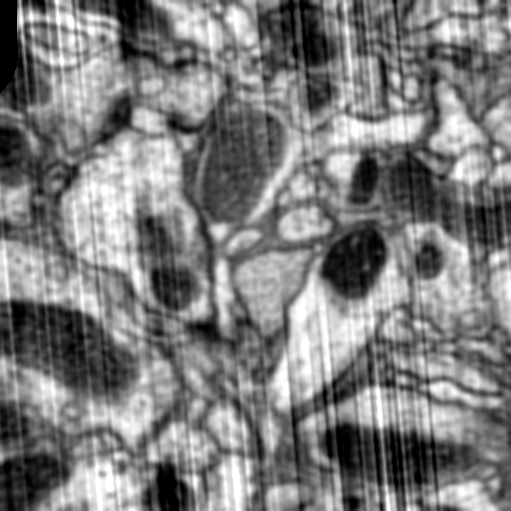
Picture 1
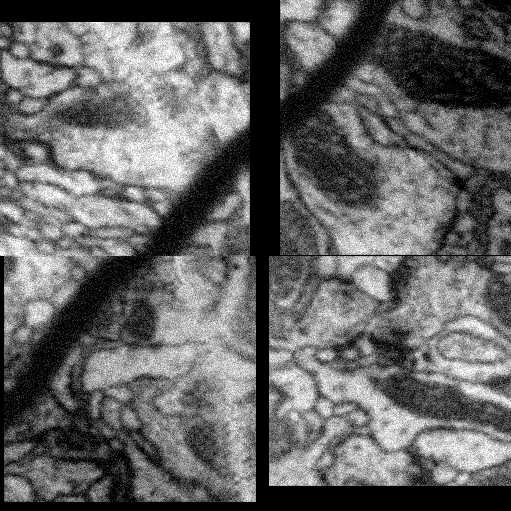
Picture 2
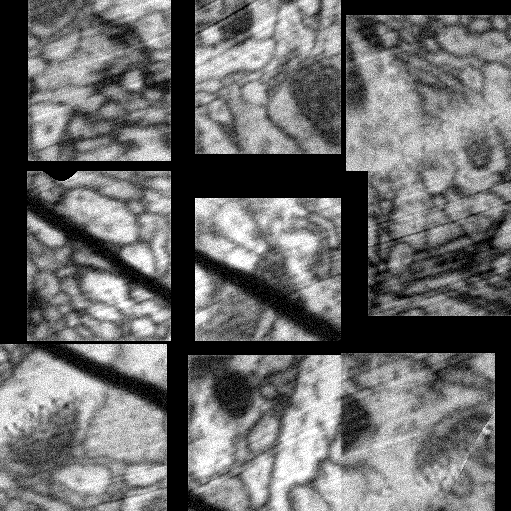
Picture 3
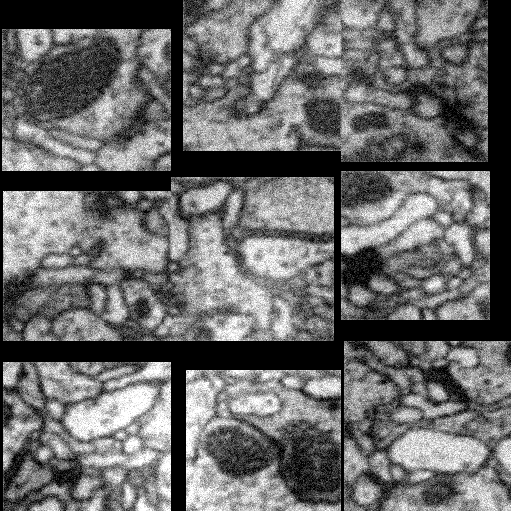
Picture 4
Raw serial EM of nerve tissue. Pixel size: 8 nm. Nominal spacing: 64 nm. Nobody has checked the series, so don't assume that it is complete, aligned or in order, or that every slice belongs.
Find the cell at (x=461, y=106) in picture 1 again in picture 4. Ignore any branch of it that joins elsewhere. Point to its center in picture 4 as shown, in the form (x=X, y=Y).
(x=75, y=327)

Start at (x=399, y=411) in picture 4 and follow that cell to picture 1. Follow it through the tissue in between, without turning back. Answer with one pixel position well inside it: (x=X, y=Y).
(x=239, y=23)

